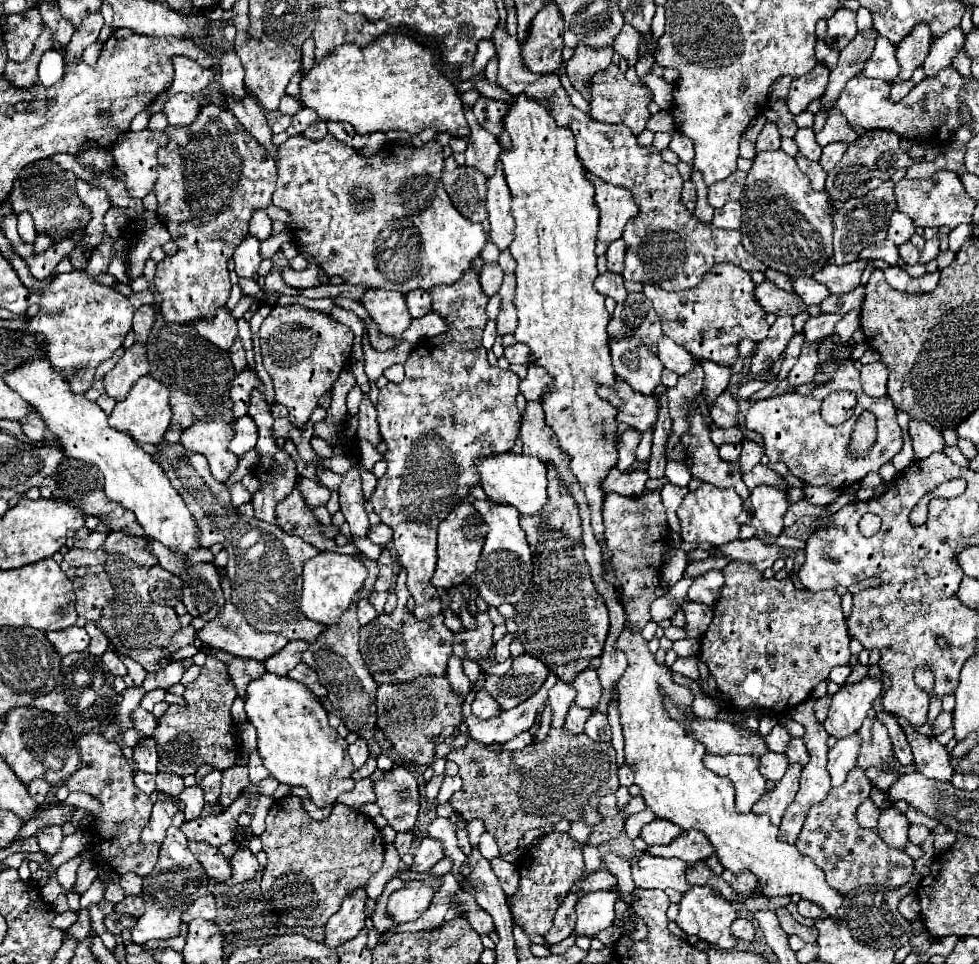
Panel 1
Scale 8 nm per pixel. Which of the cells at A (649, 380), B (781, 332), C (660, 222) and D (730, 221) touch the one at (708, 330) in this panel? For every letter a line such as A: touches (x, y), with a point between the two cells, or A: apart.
A: apart
B: touches (765, 337)
C: touches (701, 281)
D: apart

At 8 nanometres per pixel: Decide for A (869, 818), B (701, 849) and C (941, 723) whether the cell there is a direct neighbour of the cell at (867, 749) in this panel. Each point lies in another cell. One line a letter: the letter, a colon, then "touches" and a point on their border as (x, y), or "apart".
A: apart
B: apart
C: apart

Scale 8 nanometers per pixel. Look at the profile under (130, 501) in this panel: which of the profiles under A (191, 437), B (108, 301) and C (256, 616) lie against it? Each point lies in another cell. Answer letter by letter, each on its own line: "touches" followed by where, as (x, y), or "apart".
A: apart
B: touches (63, 376)
C: touches (181, 496)

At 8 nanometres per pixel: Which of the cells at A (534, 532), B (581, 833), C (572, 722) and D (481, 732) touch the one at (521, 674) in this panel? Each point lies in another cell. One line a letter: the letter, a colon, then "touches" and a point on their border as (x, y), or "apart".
A: touches (539, 660)
B: apart
C: apart
D: touches (530, 696)

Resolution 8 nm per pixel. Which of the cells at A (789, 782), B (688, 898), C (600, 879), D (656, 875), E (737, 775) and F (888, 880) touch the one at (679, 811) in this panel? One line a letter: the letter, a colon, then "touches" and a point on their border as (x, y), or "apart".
A: touches (765, 816)
B: apart
C: apart
D: apart
E: touches (730, 781)
F: touches (820, 869)

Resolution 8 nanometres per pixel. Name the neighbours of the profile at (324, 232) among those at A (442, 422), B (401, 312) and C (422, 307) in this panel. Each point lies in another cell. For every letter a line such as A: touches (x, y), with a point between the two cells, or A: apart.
A: touches (453, 283)
B: touches (387, 289)
C: touches (415, 289)

